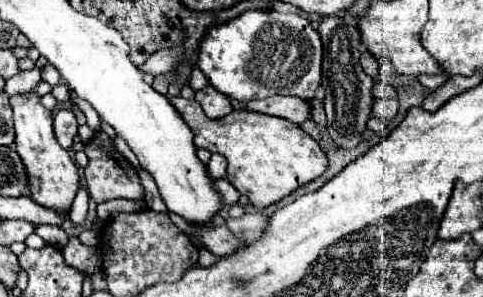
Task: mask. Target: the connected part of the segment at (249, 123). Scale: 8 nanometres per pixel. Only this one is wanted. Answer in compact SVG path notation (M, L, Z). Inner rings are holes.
M180 95L168 99L192 129L194 145L210 153L222 153L228 159L226 179L250 199L250 205L258 209L268 207L290 195L294 189L318 179L328 167L328 157L318 141L292 121L246 109L232 111L230 115L214 121L204 115L202 107L194 99L184 99Z

